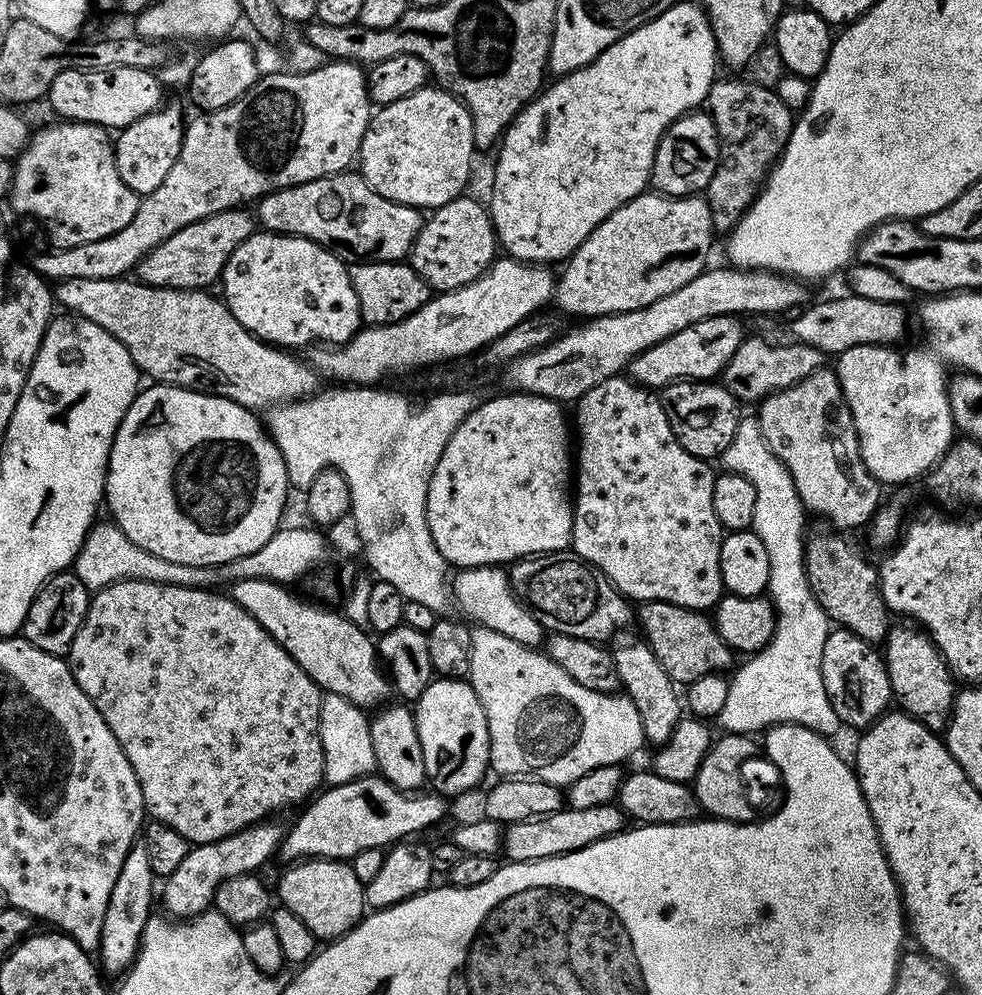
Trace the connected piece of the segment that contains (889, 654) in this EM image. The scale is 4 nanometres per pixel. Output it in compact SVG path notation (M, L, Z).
M900 623L904 624L897 628L896 625L889 627L888 639L882 648L895 703L930 731L943 733L948 727L948 719L952 717L952 704L956 701L958 691L957 681L928 633L911 623Z

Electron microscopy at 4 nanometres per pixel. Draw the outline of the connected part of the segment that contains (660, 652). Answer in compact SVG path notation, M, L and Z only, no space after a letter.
M649 600L639 605L638 624L640 620L640 628L644 631L643 639L677 686L693 684L699 676L709 675L710 670L733 667L733 649L718 635L715 623L704 616L707 615L703 611L674 606L661 600Z

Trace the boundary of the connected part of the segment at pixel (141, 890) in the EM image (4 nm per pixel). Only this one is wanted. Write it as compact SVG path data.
M137 842L132 845L130 854L126 854L126 862L122 862L122 871L114 882L110 903L106 906L106 918L102 918L98 964L105 973L123 974L135 962L146 922L154 915L152 891L155 888L157 891L158 878L150 870L150 854L143 842Z

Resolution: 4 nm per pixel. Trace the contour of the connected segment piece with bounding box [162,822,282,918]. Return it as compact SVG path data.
M272 823L251 824L249 828L230 834L218 842L189 847L182 866L178 866L178 870L174 870L174 874L170 874L163 881L165 908L163 911L172 918L198 916L213 907L216 891L222 882L260 870L256 868L262 867L271 856L275 857L280 847L282 828Z

